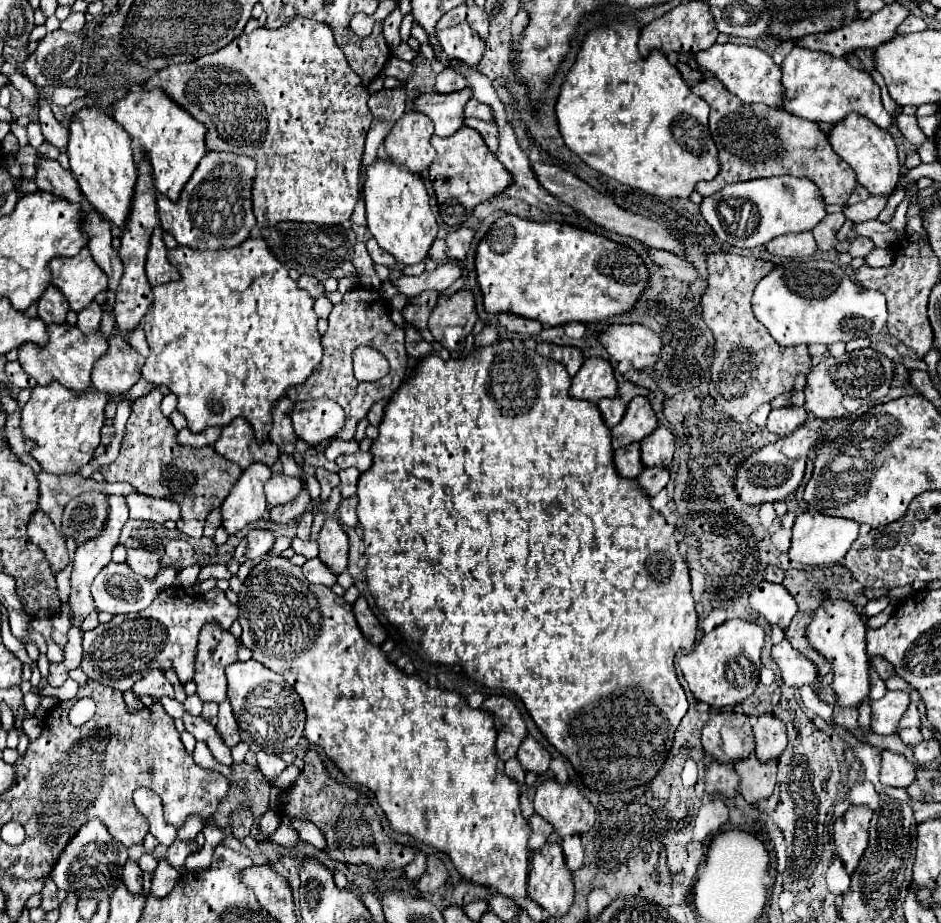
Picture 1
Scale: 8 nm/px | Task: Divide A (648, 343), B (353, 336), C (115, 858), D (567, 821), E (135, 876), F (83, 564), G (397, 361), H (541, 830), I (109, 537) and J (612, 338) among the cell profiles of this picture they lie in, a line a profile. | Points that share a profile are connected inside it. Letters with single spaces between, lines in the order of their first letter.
A J
B G
C
D
E
F I
H

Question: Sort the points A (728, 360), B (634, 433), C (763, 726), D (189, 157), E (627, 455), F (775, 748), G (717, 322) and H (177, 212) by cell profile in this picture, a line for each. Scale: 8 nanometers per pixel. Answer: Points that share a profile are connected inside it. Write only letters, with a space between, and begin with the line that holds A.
A G
B
C F
D
E
H

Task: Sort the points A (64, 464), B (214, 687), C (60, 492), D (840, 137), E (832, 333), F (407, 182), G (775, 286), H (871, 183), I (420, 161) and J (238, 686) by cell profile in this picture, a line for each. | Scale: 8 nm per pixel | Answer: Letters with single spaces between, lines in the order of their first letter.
A
B
C
D H
E G
F
I
J

